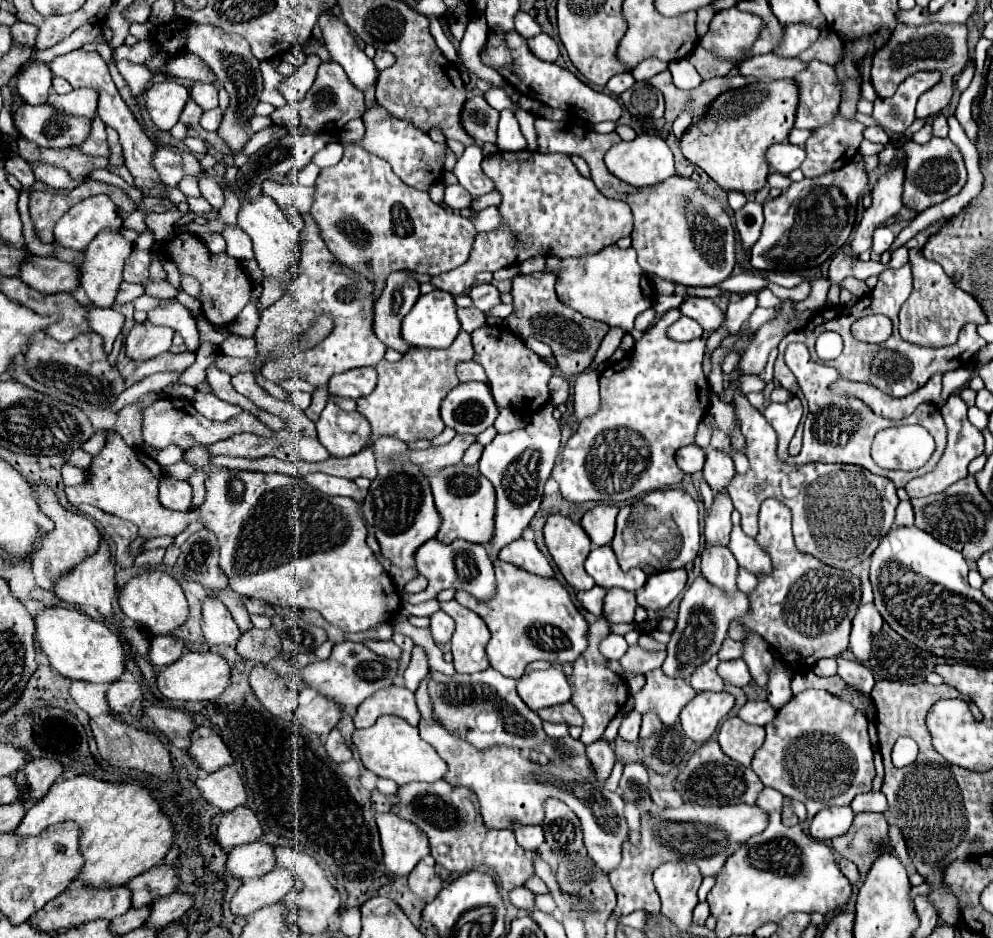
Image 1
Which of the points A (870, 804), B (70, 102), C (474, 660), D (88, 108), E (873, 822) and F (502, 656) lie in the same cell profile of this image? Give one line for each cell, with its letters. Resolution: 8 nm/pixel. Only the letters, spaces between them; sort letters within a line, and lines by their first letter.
A
B D
C
E
F

